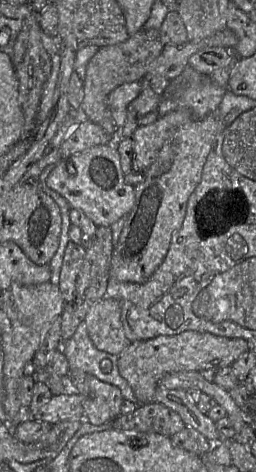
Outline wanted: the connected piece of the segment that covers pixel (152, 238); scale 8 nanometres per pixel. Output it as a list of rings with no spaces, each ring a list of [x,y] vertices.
[[[216,111],[184,124],[163,144],[157,159],[147,168],[145,180],[134,186],[134,205],[127,215],[118,242],[113,246],[110,277],[120,282],[142,284],[163,262],[172,236],[185,218],[188,199],[201,181],[217,129]]]

